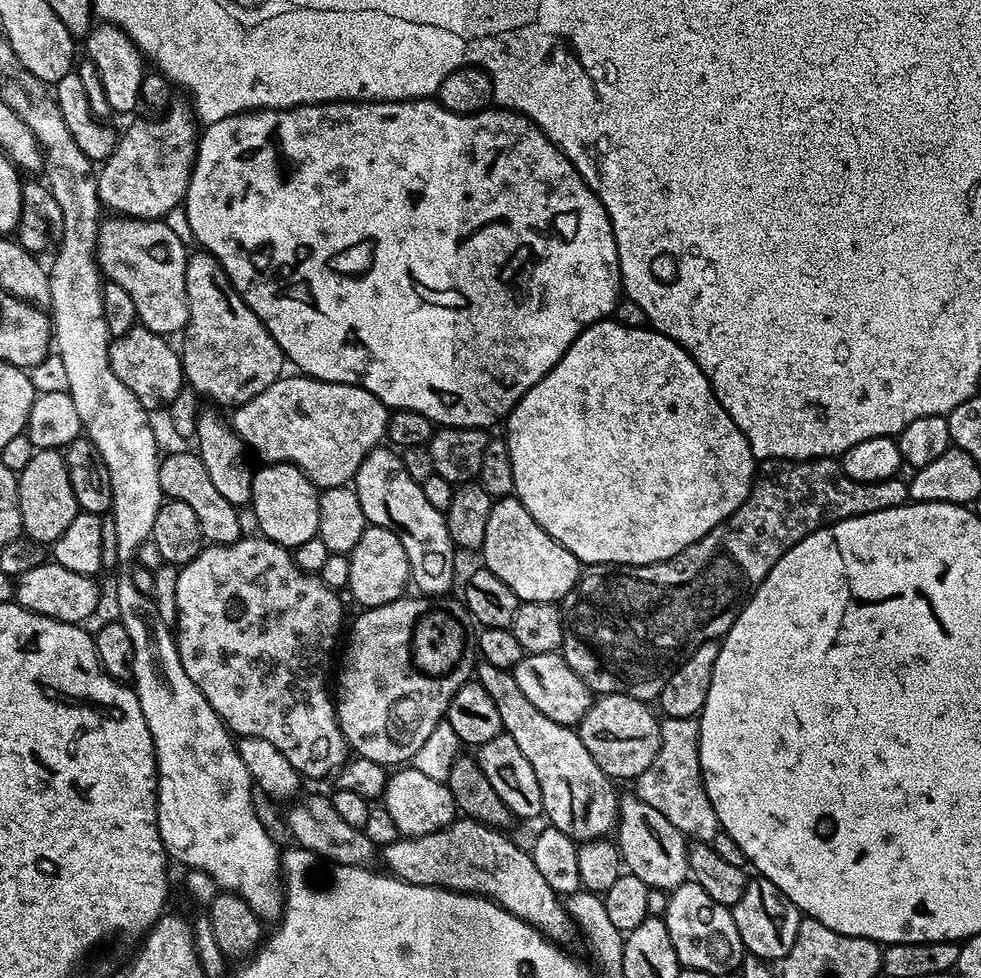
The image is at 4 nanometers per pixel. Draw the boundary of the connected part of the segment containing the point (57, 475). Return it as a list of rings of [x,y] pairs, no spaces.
[[[39,451],[26,462],[26,470],[18,474],[16,481],[18,506],[20,507],[20,527],[23,535],[45,546],[50,546],[74,522],[78,505],[74,490],[70,486],[70,474],[66,462],[59,451]]]

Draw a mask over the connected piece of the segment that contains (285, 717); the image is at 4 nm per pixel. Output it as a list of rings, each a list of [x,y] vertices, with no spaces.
[[[263,534],[245,536],[235,540],[232,544],[208,544],[201,547],[196,557],[178,571],[174,635],[176,649],[182,658],[182,666],[186,670],[186,674],[190,674],[190,682],[194,682],[194,686],[198,686],[198,690],[202,690],[206,702],[210,702],[210,706],[220,715],[220,719],[237,737],[253,736],[270,742],[305,777],[328,775],[331,777],[340,771],[340,767],[350,756],[349,744],[345,740],[343,730],[336,718],[336,706],[330,695],[330,684],[324,681],[324,667],[328,664],[328,651],[335,646],[336,639],[340,636],[340,627],[344,624],[344,604],[340,601],[340,596],[341,593],[327,585],[319,575],[302,571],[296,565],[295,555],[289,549],[272,540],[267,540]]]

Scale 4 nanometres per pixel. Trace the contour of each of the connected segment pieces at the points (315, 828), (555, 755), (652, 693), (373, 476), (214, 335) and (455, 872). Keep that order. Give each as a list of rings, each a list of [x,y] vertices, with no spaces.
[[[301,795],[299,799],[291,805],[293,806],[289,812],[286,812],[286,819],[290,830],[293,831],[293,838],[299,847],[311,852],[313,857],[320,858],[325,856],[326,859],[332,860],[333,865],[345,864],[346,866],[354,866],[355,868],[361,866],[371,865],[372,859],[377,859],[378,848],[370,842],[370,838],[366,838],[363,828],[355,828],[350,826],[350,822],[345,822],[338,814],[338,810],[334,810],[331,799],[325,796],[306,796]]]
[[[480,662],[474,676],[498,709],[501,729],[514,738],[522,755],[530,761],[530,766],[534,766],[538,790],[542,790],[543,815],[548,816],[547,823],[577,842],[607,837],[615,829],[618,819],[617,785],[600,769],[598,762],[594,762],[590,750],[582,746],[579,731],[546,718],[546,714],[530,703],[526,694],[522,694],[509,669]]]
[[[821,458],[818,460],[765,460],[757,467],[755,477],[752,481],[752,488],[748,492],[748,497],[734,510],[734,514],[729,516],[724,523],[714,526],[710,534],[706,534],[698,542],[686,546],[674,558],[669,560],[660,560],[656,564],[589,564],[580,573],[579,580],[576,581],[576,587],[568,591],[568,595],[562,601],[562,611],[564,613],[564,646],[562,655],[569,666],[586,682],[586,686],[592,689],[596,694],[607,694],[610,692],[621,692],[627,696],[633,696],[645,702],[652,702],[660,695],[660,691],[666,686],[670,674],[674,674],[676,665],[682,663],[688,653],[698,650],[708,640],[719,641],[727,636],[732,624],[740,617],[740,611],[744,609],[745,604],[752,599],[752,596],[758,590],[758,586],[770,574],[770,570],[802,538],[814,534],[819,528],[826,528],[830,524],[837,524],[843,520],[849,520],[851,516],[865,516],[871,512],[881,512],[891,508],[899,508],[901,504],[909,503],[908,485],[900,478],[883,480],[882,482],[858,482],[851,480],[844,472],[843,467],[835,459]]]
[[[391,447],[375,448],[358,466],[354,487],[369,525],[398,534],[398,542],[402,542],[410,562],[410,580],[415,591],[429,598],[440,598],[445,595],[443,592],[450,591],[456,576],[458,549],[450,538],[448,517],[430,506],[426,494],[422,494],[422,483],[406,474],[403,459]]]
[[[196,250],[189,255],[186,266],[186,298],[188,326],[182,333],[182,363],[187,387],[201,392],[221,409],[235,409],[250,402],[262,390],[285,375],[284,351],[274,342],[266,326],[246,306],[222,266],[209,252]]]
[[[457,818],[446,828],[439,828],[430,834],[421,836],[406,836],[395,840],[393,844],[383,845],[382,860],[389,873],[398,880],[405,880],[408,884],[417,884],[427,888],[447,888],[449,892],[467,892],[473,896],[486,896],[495,904],[512,912],[518,918],[522,918],[528,924],[534,925],[543,932],[549,940],[568,946],[572,940],[574,925],[563,906],[561,897],[556,895],[550,886],[546,886],[546,878],[534,866],[531,851],[519,848],[510,837],[504,836],[503,831],[480,824],[476,820]]]

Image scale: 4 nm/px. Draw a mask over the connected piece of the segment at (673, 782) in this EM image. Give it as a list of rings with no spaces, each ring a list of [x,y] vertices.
[[[670,716],[660,720],[658,754],[654,754],[654,762],[646,766],[643,774],[636,777],[634,787],[635,795],[646,806],[654,806],[689,841],[710,842],[722,831],[718,814],[714,814],[714,806],[710,806],[706,794],[704,771],[700,769],[699,719]]]

